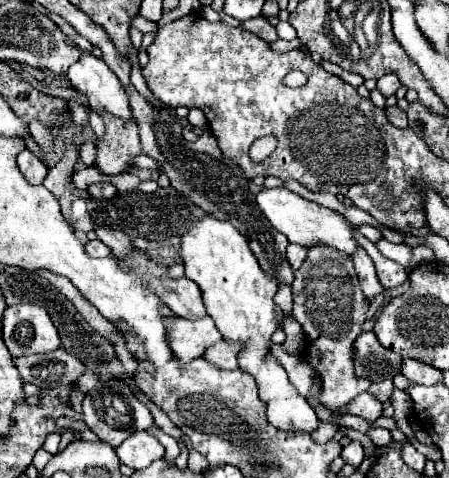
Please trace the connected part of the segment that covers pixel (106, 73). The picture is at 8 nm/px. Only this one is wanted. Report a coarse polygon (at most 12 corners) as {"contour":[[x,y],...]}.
{"contour":[[82,51],[68,69],[96,113],[132,119],[128,97],[104,59]]}

